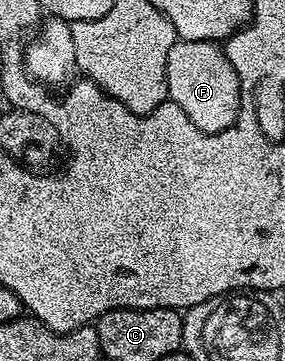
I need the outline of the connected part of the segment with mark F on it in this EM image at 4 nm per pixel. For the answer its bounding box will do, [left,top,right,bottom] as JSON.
[165,39,242,135]

